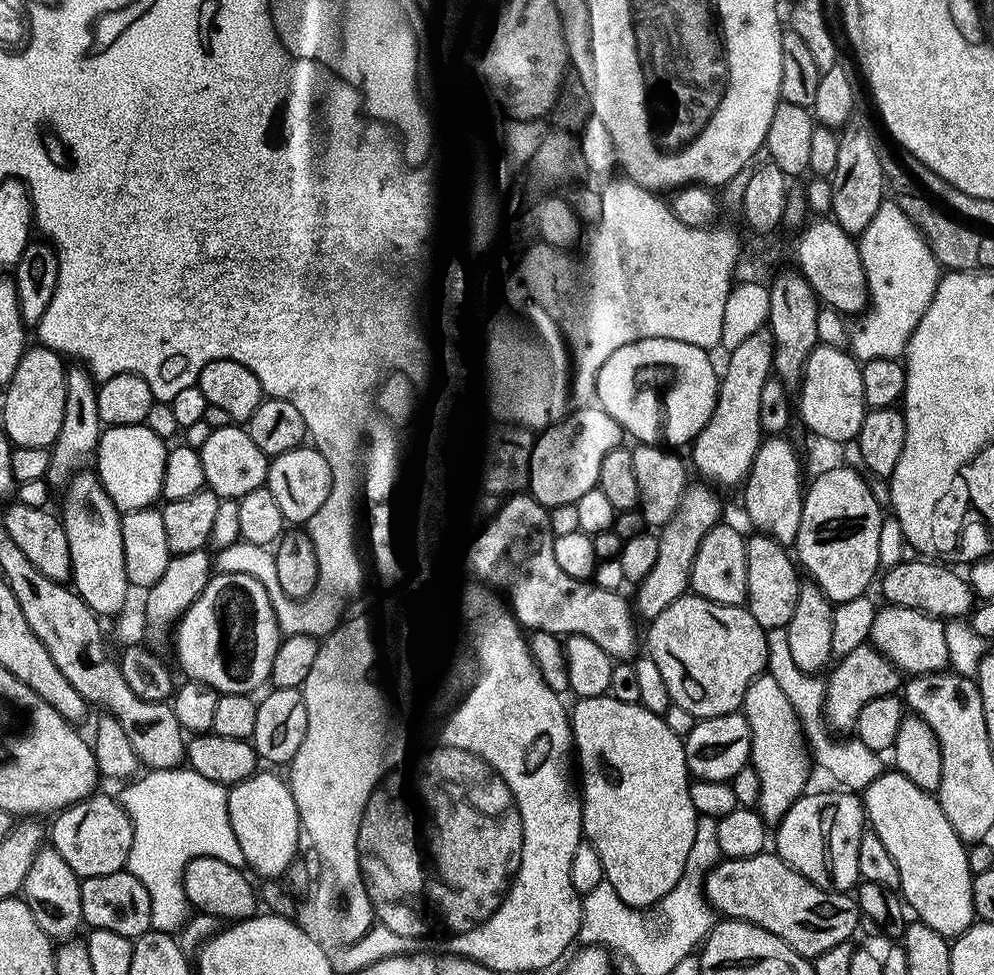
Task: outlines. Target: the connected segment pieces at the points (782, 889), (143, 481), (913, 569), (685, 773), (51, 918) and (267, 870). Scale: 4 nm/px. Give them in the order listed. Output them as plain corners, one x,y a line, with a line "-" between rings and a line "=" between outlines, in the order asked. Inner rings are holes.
761,854
741,860
721,859
706,877
706,895
709,905
721,917
757,924
759,928
782,938
782,942
786,942
798,954
809,958
822,954
822,950
830,950
830,946
838,946
843,940
852,940
855,937
856,923
861,923
862,920
862,913
851,895
814,886
814,882
795,872
775,854
=
113,424
105,427
100,434
100,442
94,453
95,475
104,479
103,486
106,494
115,502
116,507
124,514
136,514
139,508
152,504
161,499
162,474
166,470
166,458
168,448
166,442
154,430
150,430
147,424
=
927,559
904,560
896,564
888,573
881,575
878,580
880,592
889,604
906,606
919,612
927,612
937,618
964,618
973,611
974,593
967,579
960,576
952,568
944,564
927,564
-
884,576
884,577
883,577
=
614,695
599,696
598,698
577,699
576,705
571,705
570,719
572,722
572,742
574,745
574,756
578,761
578,784
582,789
582,832
586,837
587,843
598,850
598,858
602,858
602,870
604,879
626,902
626,906
637,910
648,910
653,906
659,905
660,900
670,890
674,890
676,883
682,878
686,858
690,858
690,846
694,846
694,830
696,829
696,811
694,802
690,802
690,773
686,766
686,754
684,753
684,741
670,726
666,726
663,716
654,714
646,710
640,703
631,704
630,702
620,701
=
50,844
43,845
36,852
30,871
24,879
22,896
30,906
38,926
53,940
69,939
83,925
80,878
=
258,770
250,778
233,785
227,793
229,819
242,848
245,865
264,880
284,874
297,857
300,836
302,840
302,825
291,785
272,772
275,771

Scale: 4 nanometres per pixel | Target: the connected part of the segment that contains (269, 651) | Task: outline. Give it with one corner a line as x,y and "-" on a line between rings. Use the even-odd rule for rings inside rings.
216,572
209,579
200,597
184,611
176,631
176,656
184,667
184,676
209,684
211,688
223,694
225,692
255,693
255,688
269,683
270,666
278,650
282,633
276,624
276,615
268,597
268,589
250,574
230,574

